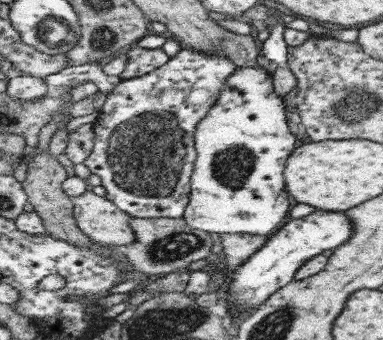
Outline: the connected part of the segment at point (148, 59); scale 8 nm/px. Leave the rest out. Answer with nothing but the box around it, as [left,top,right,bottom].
[119,45,170,80]

